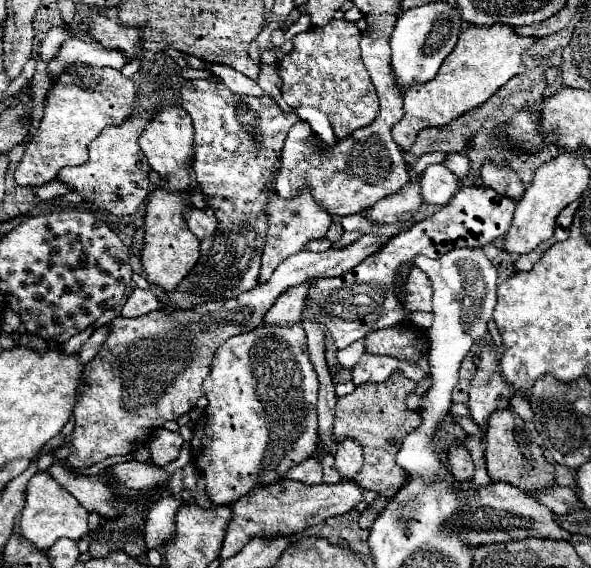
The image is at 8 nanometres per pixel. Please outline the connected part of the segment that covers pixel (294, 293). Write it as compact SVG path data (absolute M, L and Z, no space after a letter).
M304 283L300 287L292 287L292 291L284 291L284 295L280 295L280 299L276 299L276 303L268 311L268 315L264 315L264 323L266 325L300 323L308 287L310 287L310 283Z

